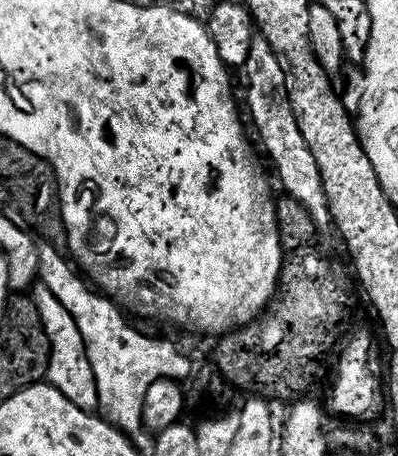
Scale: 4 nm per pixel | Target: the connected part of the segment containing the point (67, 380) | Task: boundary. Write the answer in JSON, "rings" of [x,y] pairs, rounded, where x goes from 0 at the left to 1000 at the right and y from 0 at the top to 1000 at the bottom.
{"rings":[[[106,625],[90,629],[83,654],[103,686],[113,730],[128,750],[128,798],[118,811],[118,831],[173,879],[183,879],[183,888],[193,888],[206,901],[236,904],[249,888],[244,836],[234,827],[234,809],[224,800],[204,721],[193,721],[193,704],[183,704],[173,678],[163,678],[163,669],[153,669],[153,660],[143,660],[143,651],[133,651],[133,643],[123,643],[118,629]]]}

